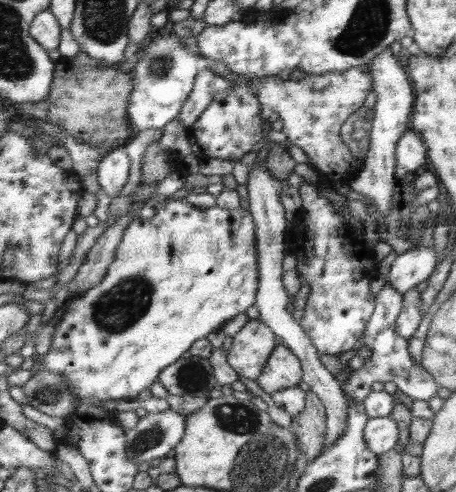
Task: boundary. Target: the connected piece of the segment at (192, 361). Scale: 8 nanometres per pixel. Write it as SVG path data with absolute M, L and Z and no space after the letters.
M192 355L178 360L162 372L159 382L171 395L188 394L210 397L212 390L219 388L219 381L210 360Z

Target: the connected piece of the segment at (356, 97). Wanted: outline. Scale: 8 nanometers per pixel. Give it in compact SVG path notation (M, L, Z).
M368 65L358 66L354 69L344 70L344 72L330 72L326 74L306 74L302 80L283 80L275 76L266 76L266 78L252 78L250 87L254 91L254 95L259 98L262 106L269 106L274 115L284 122L283 132L288 141L296 144L304 150L304 154L308 156L308 162L314 169L320 170L320 175L330 178L330 182L340 182L346 184L348 180L356 178L356 174L364 168L364 158L354 158L352 152L342 144L340 138L340 128L346 122L346 118L364 104L364 98L370 94L372 90L372 75L368 70Z

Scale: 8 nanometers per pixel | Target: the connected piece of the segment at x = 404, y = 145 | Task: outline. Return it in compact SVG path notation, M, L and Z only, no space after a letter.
M407 131L397 143L396 179L411 176L426 160L427 150L422 137Z

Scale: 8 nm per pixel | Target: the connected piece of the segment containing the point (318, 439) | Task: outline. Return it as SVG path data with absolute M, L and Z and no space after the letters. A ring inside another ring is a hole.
M308 390L304 411L292 419L292 427L298 434L298 442L306 460L314 460L320 456L326 435L328 412L324 404L313 391Z

